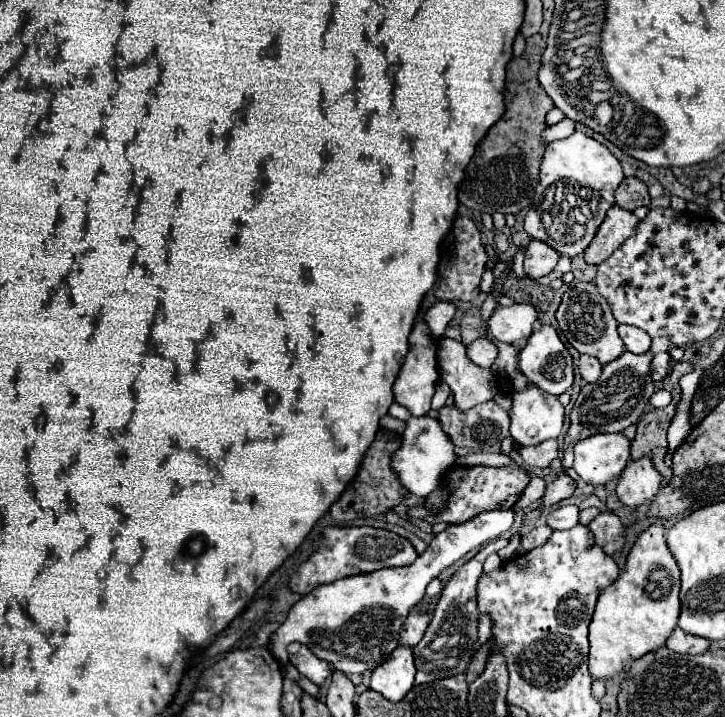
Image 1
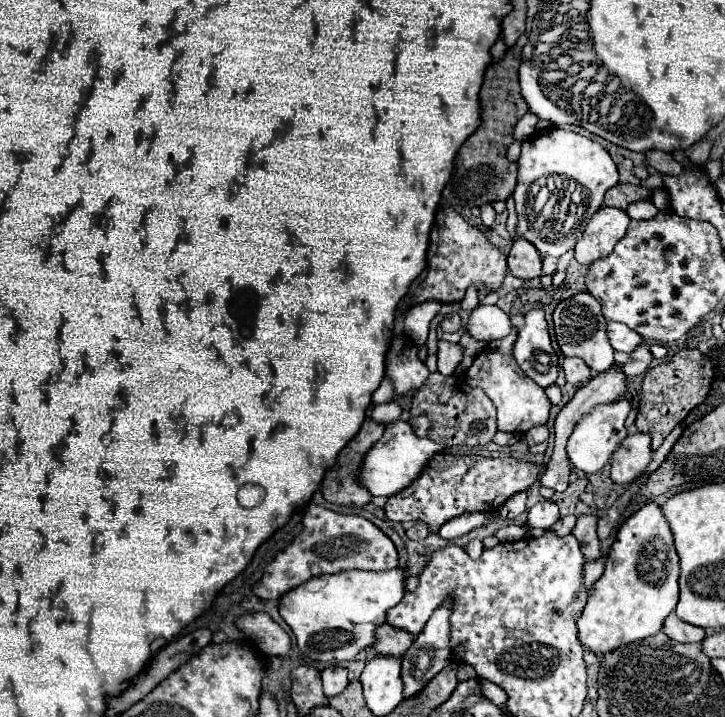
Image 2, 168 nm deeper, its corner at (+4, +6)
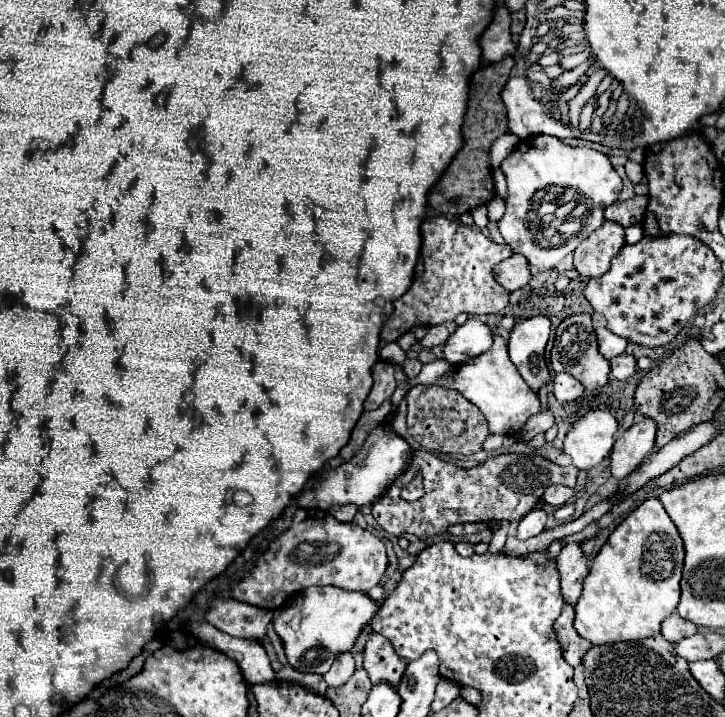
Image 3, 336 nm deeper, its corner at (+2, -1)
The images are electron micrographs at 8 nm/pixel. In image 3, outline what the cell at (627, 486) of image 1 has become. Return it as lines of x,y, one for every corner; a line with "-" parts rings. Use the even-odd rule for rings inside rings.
635,414
635,422
627,428
611,450
611,474
623,482
653,450
655,446
655,422
643,414

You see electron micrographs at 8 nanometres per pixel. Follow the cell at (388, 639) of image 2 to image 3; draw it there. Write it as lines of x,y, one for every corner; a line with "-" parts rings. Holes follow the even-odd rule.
369,634
363,650
363,668
373,684
387,682
399,686
407,662
397,658
391,642
381,634

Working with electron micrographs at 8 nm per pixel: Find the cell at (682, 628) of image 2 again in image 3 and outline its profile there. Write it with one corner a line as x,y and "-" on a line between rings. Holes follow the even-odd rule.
677,612
669,618
665,618
665,622
661,622
661,634
669,642
679,642
681,638
693,636
695,632
697,632
697,626
689,620
683,620

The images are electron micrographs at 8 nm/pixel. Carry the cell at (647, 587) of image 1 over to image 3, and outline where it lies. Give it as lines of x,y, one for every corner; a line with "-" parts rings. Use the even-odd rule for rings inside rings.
647,498
611,532
599,554
593,558
589,574
583,580
581,598
575,604
575,630
591,644
639,640
659,634
661,622
675,612
679,602
683,556
685,550
677,526
665,512
659,498

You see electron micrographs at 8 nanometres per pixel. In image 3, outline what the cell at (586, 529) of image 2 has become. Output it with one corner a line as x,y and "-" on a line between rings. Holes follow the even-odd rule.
567,544
557,556
557,572
561,578
561,596
565,604
575,604
581,596
581,582
589,574
587,558
579,544

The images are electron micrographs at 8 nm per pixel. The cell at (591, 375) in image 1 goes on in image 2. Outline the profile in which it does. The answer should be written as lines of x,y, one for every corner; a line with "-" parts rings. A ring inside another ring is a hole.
567,357
565,363
563,363
563,371
565,371
565,377
567,377
567,383
575,385
575,387
581,387
583,383
589,381
591,377
591,369
587,367
587,363
579,357

